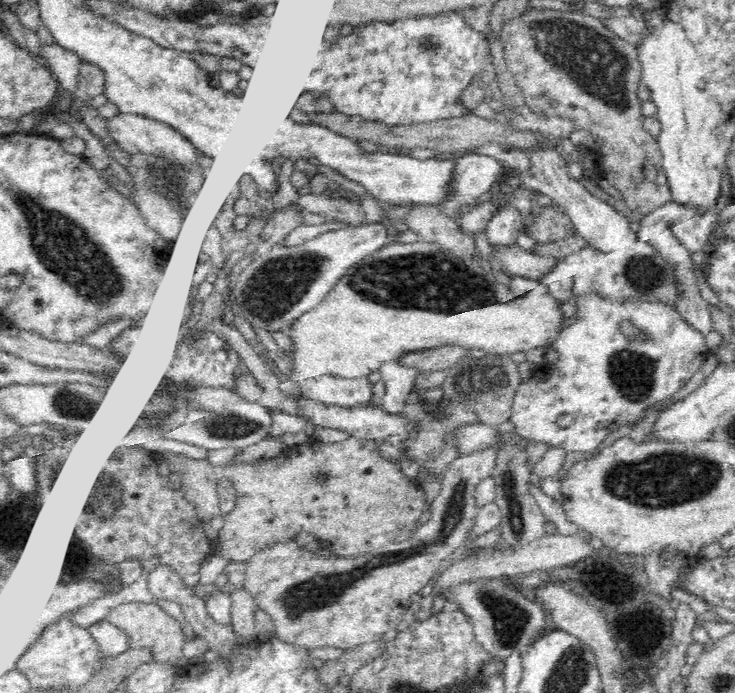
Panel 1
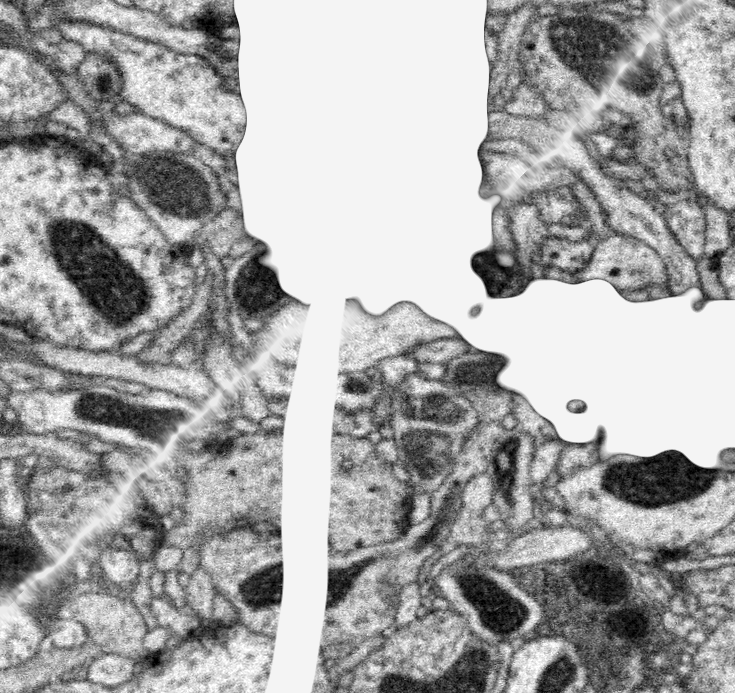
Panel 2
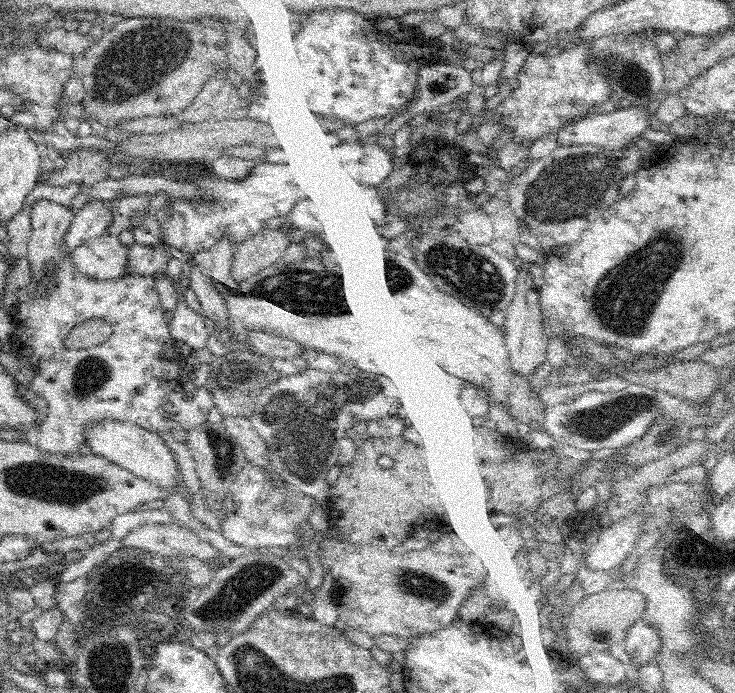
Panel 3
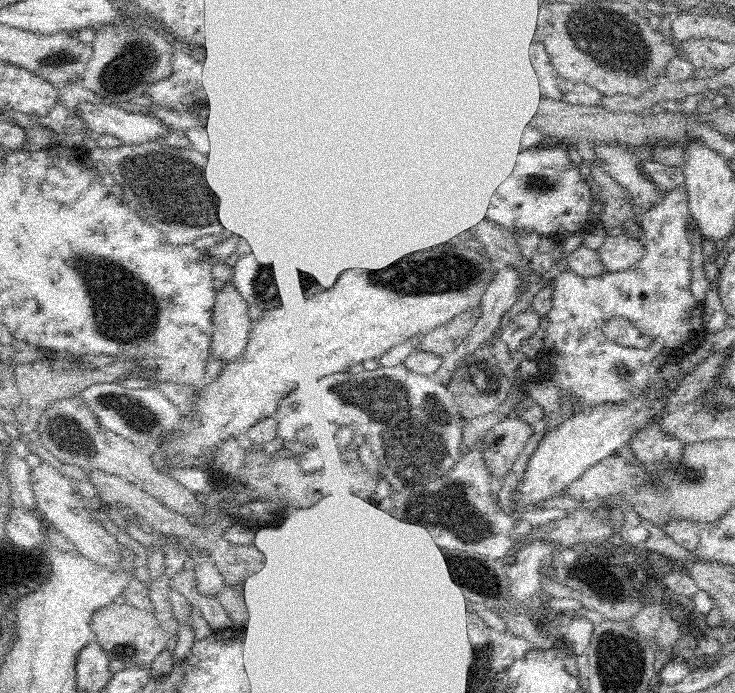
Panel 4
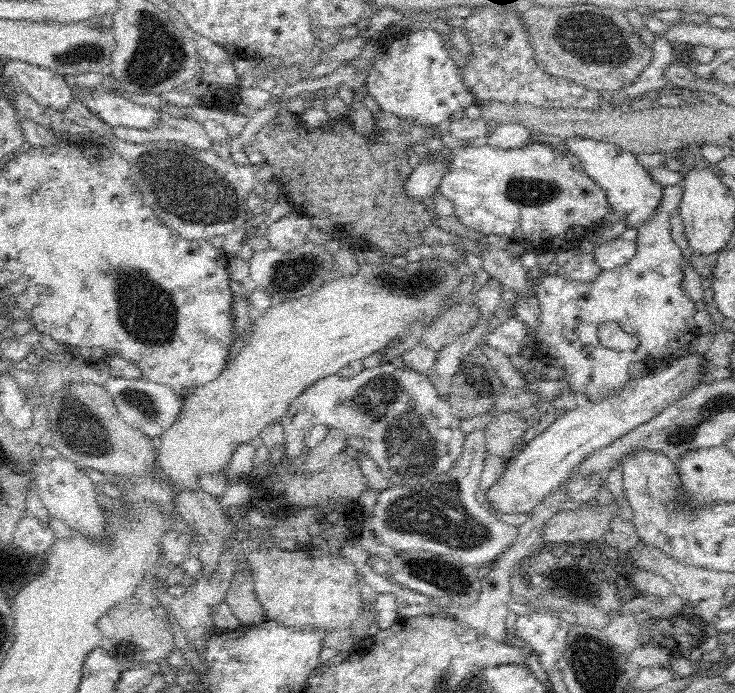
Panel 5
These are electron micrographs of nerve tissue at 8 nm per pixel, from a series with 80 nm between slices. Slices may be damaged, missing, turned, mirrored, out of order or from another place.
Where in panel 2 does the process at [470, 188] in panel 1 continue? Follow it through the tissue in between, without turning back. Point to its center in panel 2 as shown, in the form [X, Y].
[500, 168]

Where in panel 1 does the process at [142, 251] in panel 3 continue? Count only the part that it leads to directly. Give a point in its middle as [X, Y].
[519, 262]

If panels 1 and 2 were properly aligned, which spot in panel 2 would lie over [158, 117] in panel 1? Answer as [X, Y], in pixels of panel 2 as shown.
[168, 122]

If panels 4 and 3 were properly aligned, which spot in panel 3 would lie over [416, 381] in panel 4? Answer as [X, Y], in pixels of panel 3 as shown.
[295, 379]

